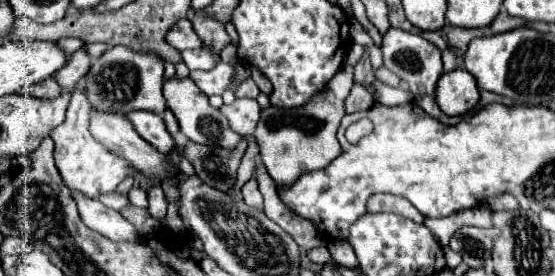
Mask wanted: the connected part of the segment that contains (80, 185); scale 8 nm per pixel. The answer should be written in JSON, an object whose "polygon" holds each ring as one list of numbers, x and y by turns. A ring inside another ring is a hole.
{"polygon":[[74,88,72,102,68,108,68,118,64,124,60,124,52,130,50,138,54,140,54,160,56,160,58,172,64,180,64,186,70,188,72,192,80,192,88,198,98,198,100,194,114,192,116,186,128,174,134,174,134,170,126,160,110,154,100,142,96,142,92,138,92,134,88,134,88,118,90,118,90,104,84,96,84,90]]}

